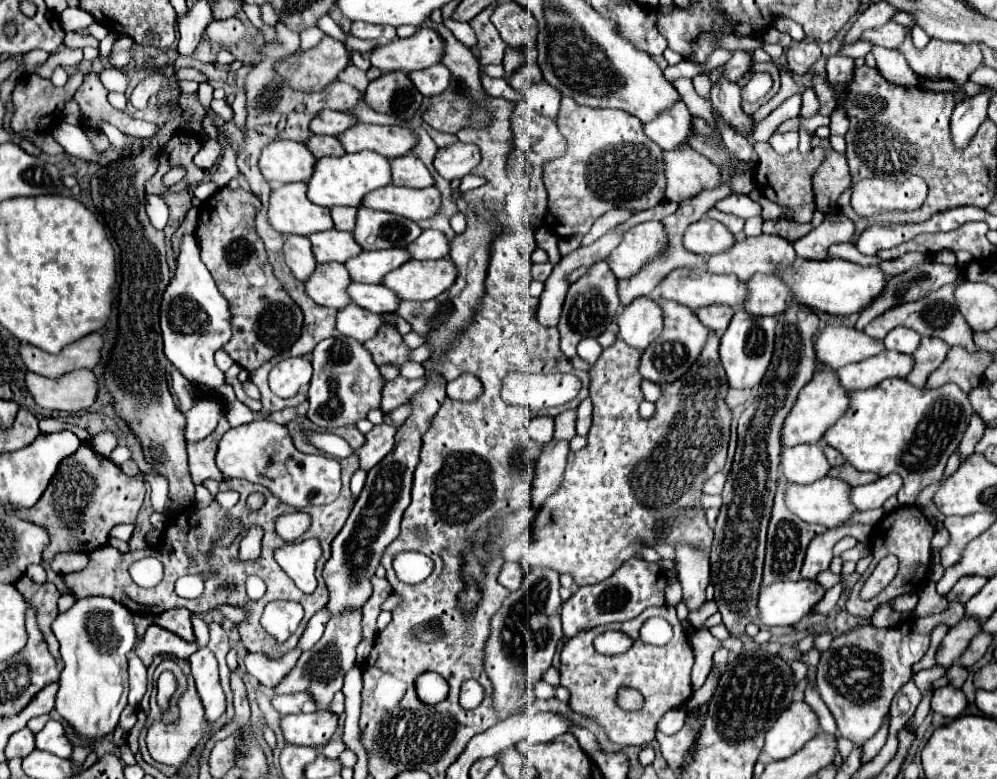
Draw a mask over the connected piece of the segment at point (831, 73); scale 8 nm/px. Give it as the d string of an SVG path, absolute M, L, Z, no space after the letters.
M831 56L831 58L827 58L827 64L825 64L829 82L839 88L851 80L853 68L855 68L853 58L845 58L845 56Z

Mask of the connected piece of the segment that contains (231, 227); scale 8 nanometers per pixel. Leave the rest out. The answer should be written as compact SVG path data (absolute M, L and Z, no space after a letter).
M225 186L199 206L199 224L195 230L201 260L231 308L233 336L223 350L249 372L263 366L271 356L289 350L301 336L303 326L299 306L275 280L263 242L255 232L253 222L259 208L261 202L253 192Z

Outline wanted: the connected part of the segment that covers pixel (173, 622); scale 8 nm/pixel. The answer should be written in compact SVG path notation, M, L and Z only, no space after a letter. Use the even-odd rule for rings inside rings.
M167 610L163 614L157 614L153 620L157 626L181 636L183 640L195 644L195 634L191 626L191 612L189 610Z

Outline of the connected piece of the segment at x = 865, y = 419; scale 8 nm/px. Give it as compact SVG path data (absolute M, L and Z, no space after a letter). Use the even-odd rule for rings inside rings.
M887 378L867 390L849 390L847 398L847 412L823 434L821 442L839 450L859 472L899 474L903 478L901 506L911 506L925 486L943 478L947 458L959 446L973 414L967 394L955 384L927 390L913 388L903 378Z

